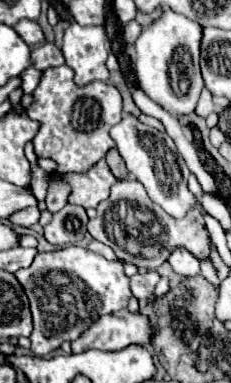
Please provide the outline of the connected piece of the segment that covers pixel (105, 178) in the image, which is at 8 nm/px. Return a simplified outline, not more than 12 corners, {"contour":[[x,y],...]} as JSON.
{"contour":[[105,160],[63,174],[69,204],[95,208],[115,184]]}

